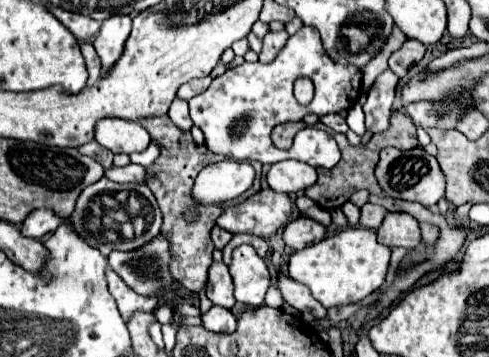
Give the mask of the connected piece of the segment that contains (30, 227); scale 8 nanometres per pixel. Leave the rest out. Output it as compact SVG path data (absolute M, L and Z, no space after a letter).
M35 210L21 224L21 232L27 238L37 238L39 240L47 232L55 232L59 224L61 224L61 218L57 218L51 210Z

